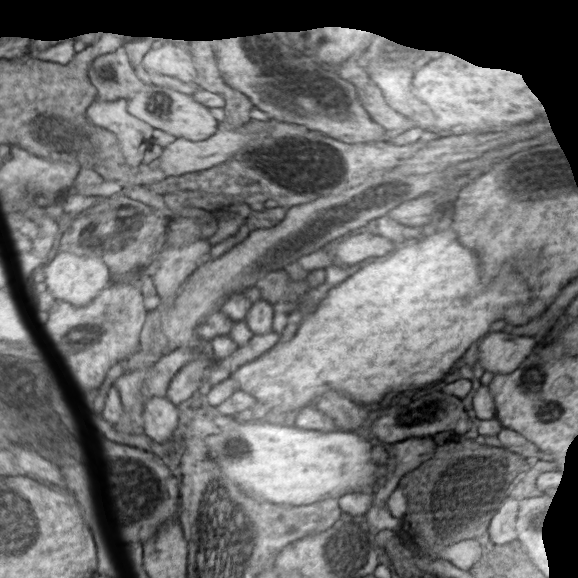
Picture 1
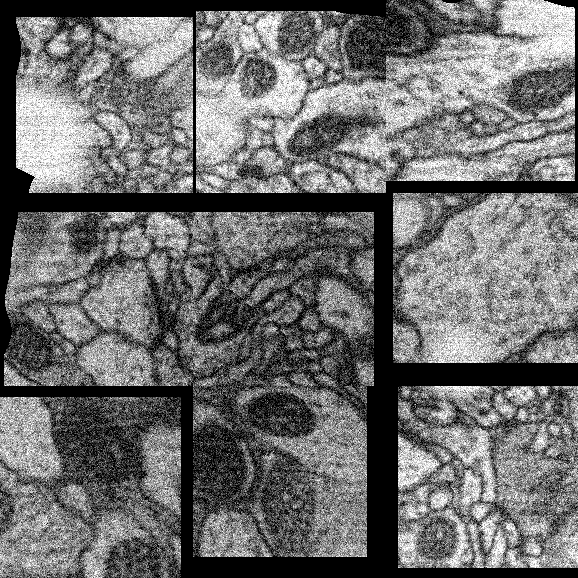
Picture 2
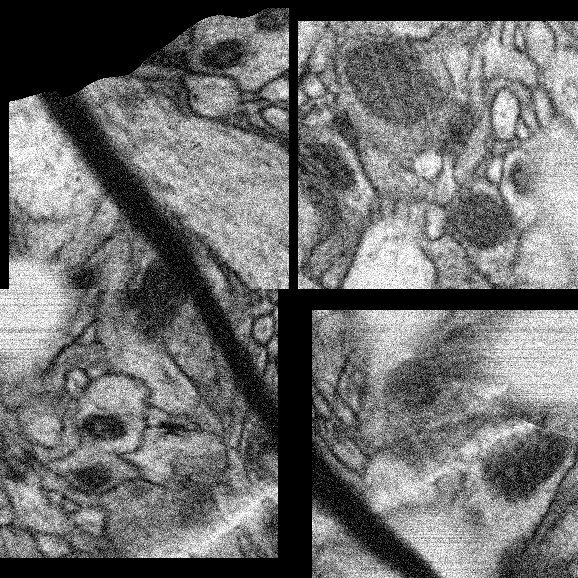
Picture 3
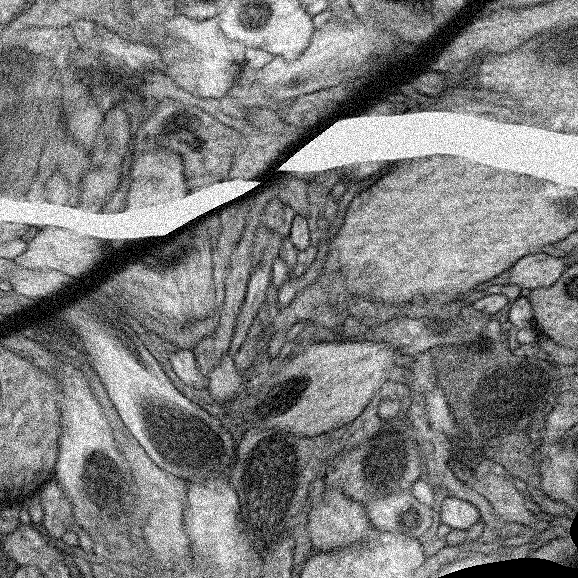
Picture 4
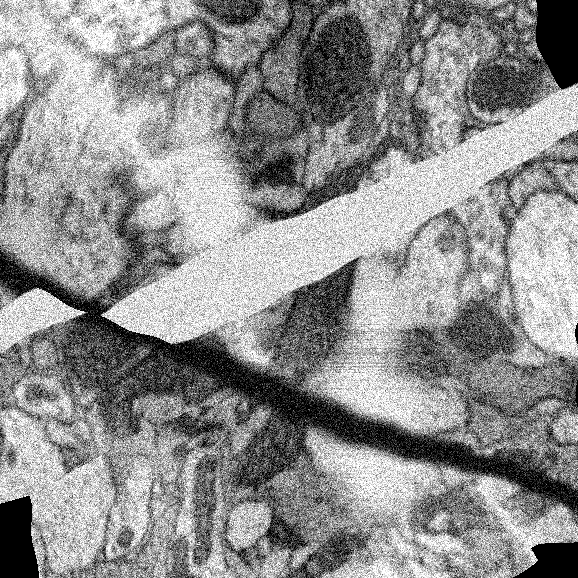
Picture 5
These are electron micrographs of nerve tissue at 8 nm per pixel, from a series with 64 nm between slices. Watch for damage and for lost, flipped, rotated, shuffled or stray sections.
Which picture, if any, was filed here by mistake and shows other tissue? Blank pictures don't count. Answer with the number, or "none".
5

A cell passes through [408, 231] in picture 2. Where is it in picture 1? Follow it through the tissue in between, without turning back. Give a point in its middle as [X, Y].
[364, 246]

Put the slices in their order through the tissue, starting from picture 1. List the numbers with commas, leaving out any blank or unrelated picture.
1, 3, 4, 2

